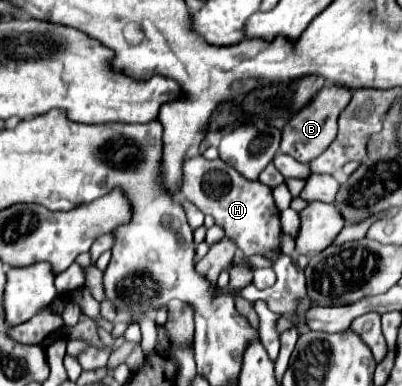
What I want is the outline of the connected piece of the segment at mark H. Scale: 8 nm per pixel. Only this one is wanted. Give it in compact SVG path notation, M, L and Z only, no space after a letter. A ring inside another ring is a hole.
M198 155L184 163L184 183L180 191L184 199L194 203L204 215L212 215L246 257L260 255L270 261L276 259L276 253L282 249L282 223L268 185L244 179L220 159L206 161Z

